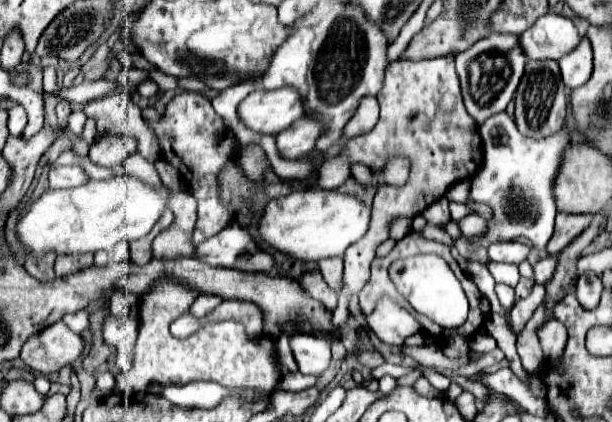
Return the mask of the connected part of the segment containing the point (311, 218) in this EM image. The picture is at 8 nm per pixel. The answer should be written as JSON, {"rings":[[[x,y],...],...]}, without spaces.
{"rings":[[[301,190],[271,200],[263,212],[259,232],[269,246],[305,262],[317,262],[321,258],[343,256],[343,252],[365,234],[369,218],[371,206],[357,194],[339,190]]]}

